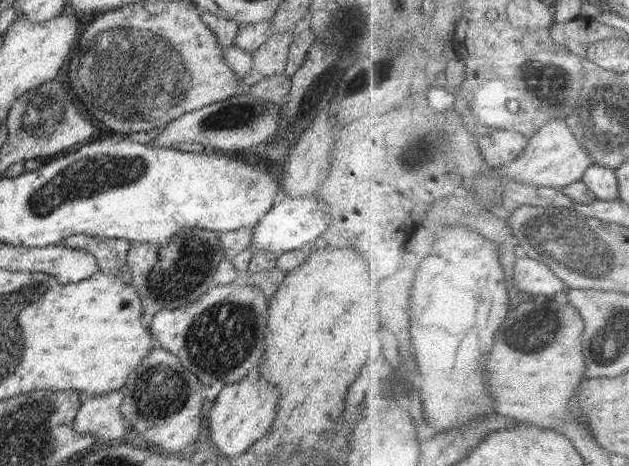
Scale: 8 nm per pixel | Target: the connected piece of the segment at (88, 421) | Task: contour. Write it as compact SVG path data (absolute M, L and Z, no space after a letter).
M113 391L99 397L87 397L83 407L77 411L73 430L93 435L97 441L119 439L131 431L131 422L121 418L123 393Z

